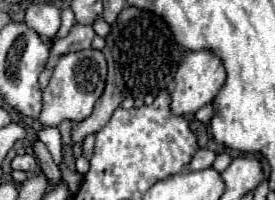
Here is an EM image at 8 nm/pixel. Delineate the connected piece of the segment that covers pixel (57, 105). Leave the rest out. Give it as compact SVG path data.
M82 50L66 54L58 60L54 74L44 90L44 108L40 112L40 122L46 126L58 126L62 120L80 122L92 114L94 102L102 96L106 82L106 58L100 50Z

